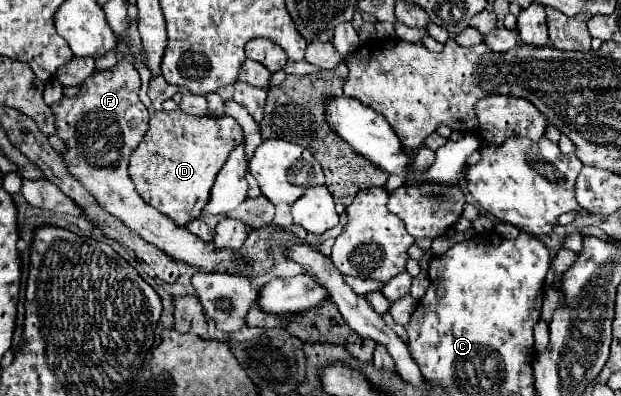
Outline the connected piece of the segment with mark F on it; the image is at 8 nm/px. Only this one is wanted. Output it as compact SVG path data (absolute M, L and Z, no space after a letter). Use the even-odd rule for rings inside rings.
M118 61L116 67L108 71L94 71L82 87L78 97L64 97L62 101L82 101L82 119L74 119L70 129L58 129L66 151L62 153L64 163L72 177L76 177L86 191L98 201L102 209L110 215L120 219L130 231L144 237L148 243L156 245L160 251L172 255L174 259L182 259L186 263L198 265L206 271L224 273L232 267L232 261L238 253L232 251L214 251L212 243L200 241L196 235L188 233L184 227L172 225L168 217L160 211L152 209L134 189L132 179L128 177L128 159L132 151L142 141L144 133L148 131L148 109L138 99L140 91L140 75L128 61ZM78 121L78 127L76 127Z

